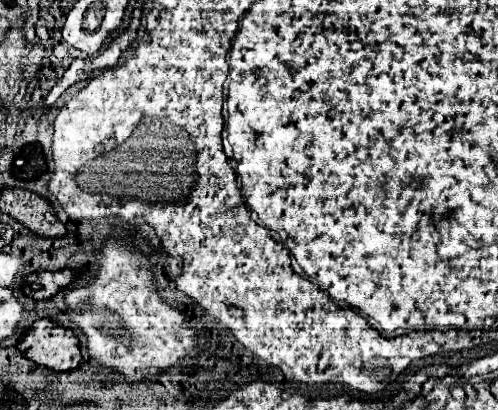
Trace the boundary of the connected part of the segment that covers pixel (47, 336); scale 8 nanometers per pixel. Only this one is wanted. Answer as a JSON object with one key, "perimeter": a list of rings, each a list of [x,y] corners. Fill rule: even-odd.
{"perimeter":[[[51,318],[37,320],[31,332],[17,344],[25,356],[41,366],[61,370],[75,370],[81,366],[83,356],[79,348],[79,338],[71,328],[57,326]]]}

